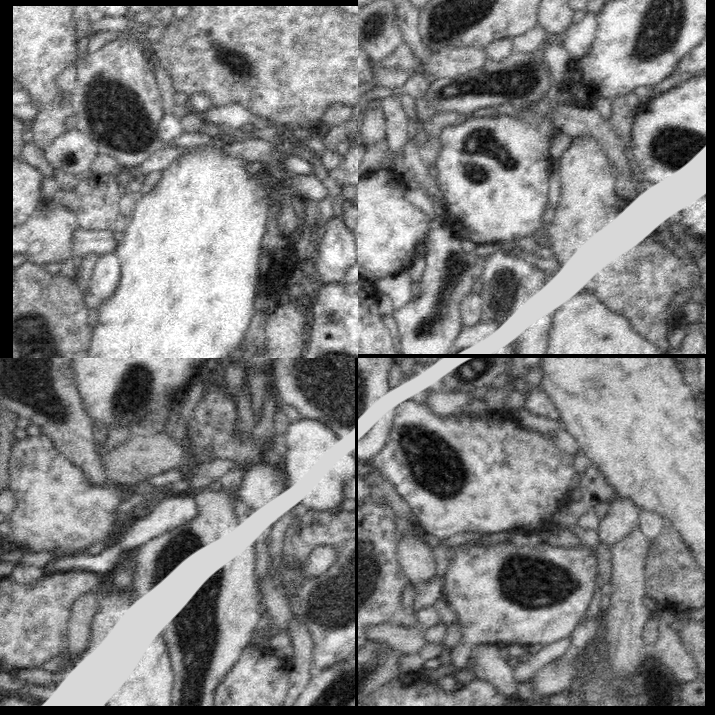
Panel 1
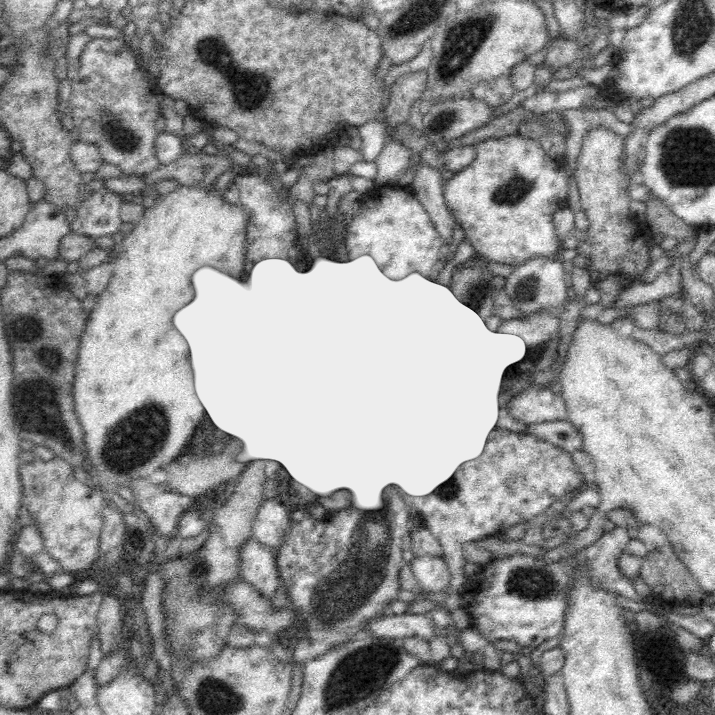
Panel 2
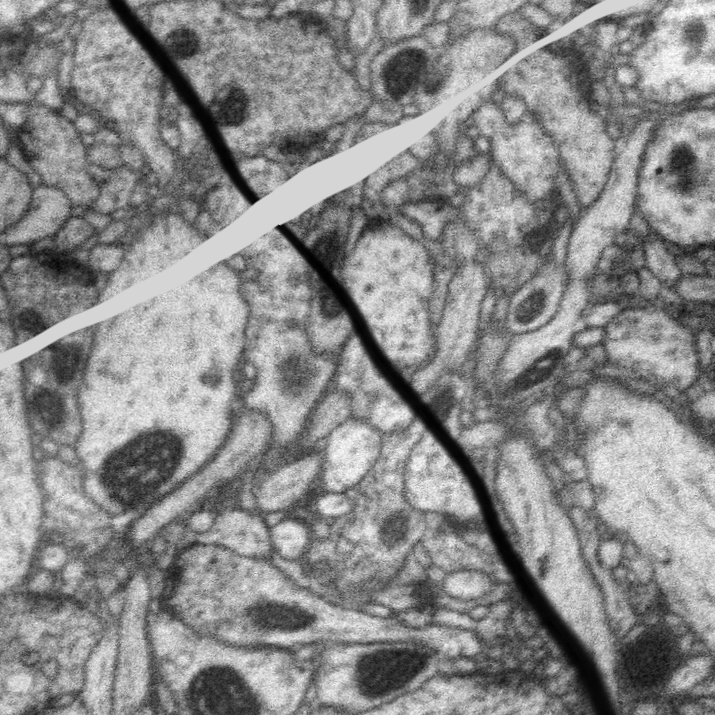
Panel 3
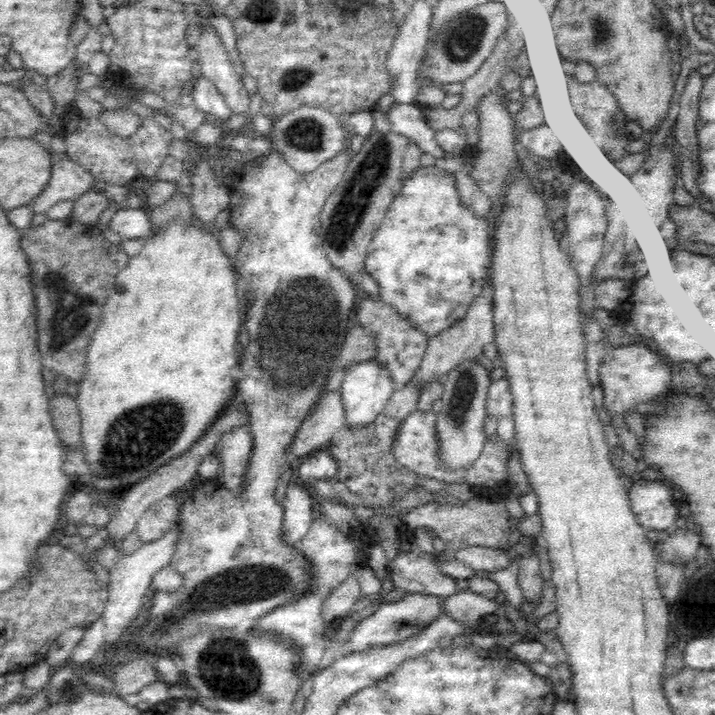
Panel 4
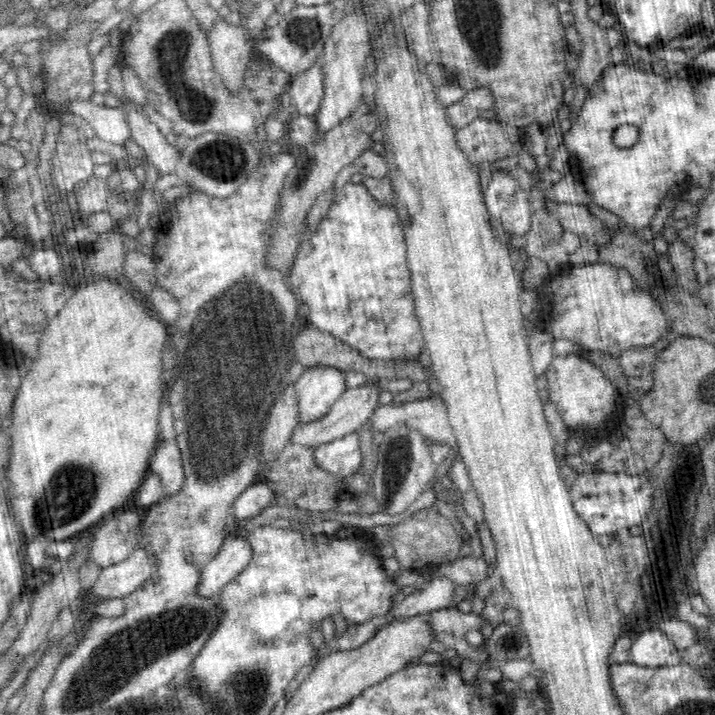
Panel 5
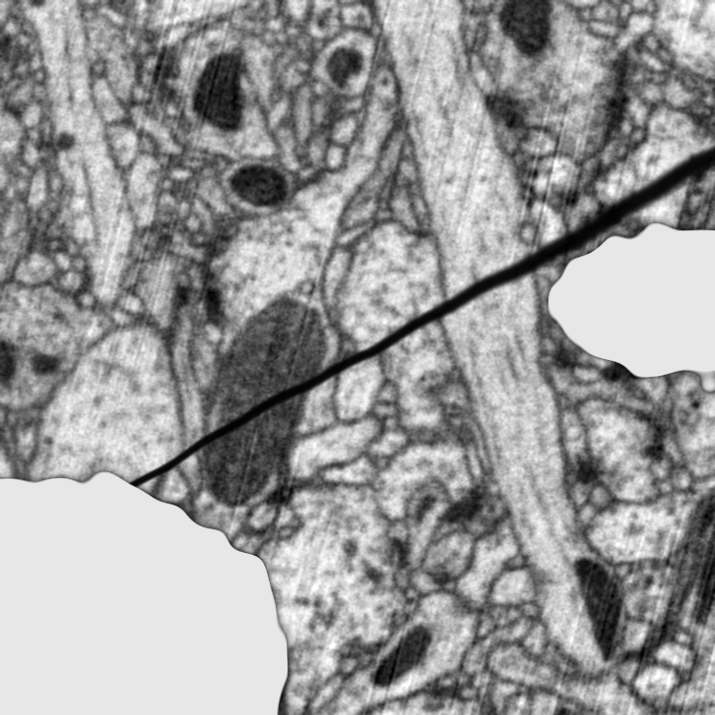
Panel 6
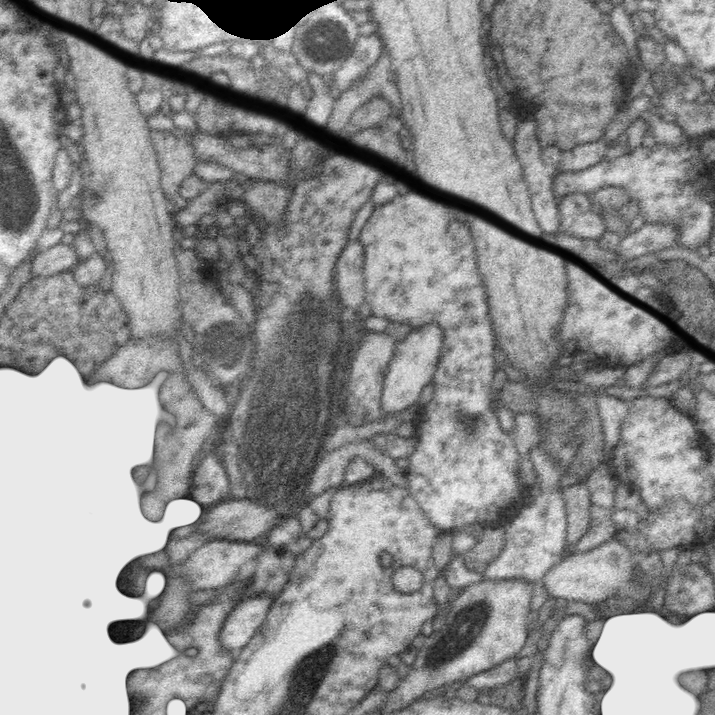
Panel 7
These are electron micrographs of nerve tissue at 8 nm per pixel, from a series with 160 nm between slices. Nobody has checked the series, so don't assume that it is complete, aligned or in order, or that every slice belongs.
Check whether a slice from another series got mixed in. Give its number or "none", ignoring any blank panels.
none

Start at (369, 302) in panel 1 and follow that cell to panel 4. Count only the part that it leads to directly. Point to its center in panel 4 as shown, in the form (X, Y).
(401, 348)

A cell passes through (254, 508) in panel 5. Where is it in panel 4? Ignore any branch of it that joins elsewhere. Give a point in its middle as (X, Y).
(322, 466)

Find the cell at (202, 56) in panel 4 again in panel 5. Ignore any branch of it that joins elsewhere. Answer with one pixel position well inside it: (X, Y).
(146, 134)

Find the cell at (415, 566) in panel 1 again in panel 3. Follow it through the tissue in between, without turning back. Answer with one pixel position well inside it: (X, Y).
(465, 585)

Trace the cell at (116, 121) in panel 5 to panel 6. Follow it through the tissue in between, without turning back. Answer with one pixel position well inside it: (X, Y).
(108, 105)

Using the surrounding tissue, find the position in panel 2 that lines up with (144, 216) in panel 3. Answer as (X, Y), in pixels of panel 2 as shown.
(135, 235)

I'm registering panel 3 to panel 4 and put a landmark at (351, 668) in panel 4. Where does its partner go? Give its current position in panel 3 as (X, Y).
(348, 702)

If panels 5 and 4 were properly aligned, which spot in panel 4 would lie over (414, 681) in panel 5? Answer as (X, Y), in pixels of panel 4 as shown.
(451, 670)

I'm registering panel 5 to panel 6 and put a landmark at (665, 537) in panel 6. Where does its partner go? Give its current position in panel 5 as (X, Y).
(642, 513)

